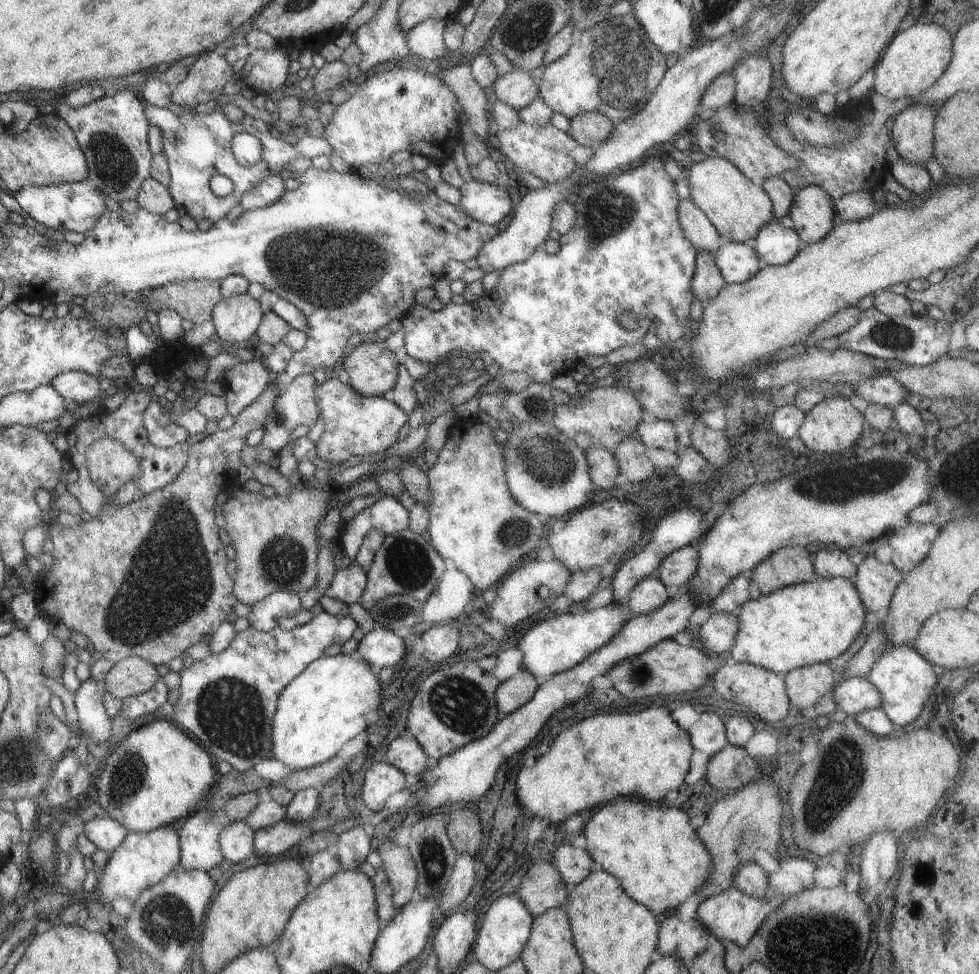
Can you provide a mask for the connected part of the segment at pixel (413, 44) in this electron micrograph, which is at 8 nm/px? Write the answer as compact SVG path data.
M443 19L419 21L404 36L409 54L418 56L420 64L427 60L433 60L436 63L449 51L442 42L444 27L445 20Z

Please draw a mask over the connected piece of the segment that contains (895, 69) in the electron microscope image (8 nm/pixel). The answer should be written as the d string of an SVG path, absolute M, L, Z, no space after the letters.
M917 23L896 32L882 50L873 70L872 87L887 99L914 98L929 88L947 68L952 55L952 35L935 23Z

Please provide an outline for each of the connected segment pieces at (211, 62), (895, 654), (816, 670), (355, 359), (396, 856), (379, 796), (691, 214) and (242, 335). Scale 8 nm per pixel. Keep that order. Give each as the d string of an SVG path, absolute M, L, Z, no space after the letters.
M213 49L201 53L188 62L185 78L172 89L170 102L179 106L194 106L214 100L224 84L236 75L224 58Z
M909 644L885 649L864 676L864 679L879 692L882 698L879 708L896 729L897 726L905 726L920 714L929 692L935 686L936 678L932 664L921 658Z
M826 662L794 668L783 675L790 706L801 710L813 706L823 695L829 695L837 683L835 671Z
M364 342L350 348L339 362L348 374L348 386L364 397L381 397L396 381L399 359L383 342Z
M394 840L379 844L375 852L392 890L392 905L395 910L401 908L410 900L415 886L416 870L410 852L405 845L399 846Z
M385 761L375 762L364 772L359 796L369 810L381 810L385 799L403 788L404 780L404 774L394 766Z
M681 199L677 205L678 223L686 239L696 248L712 255L718 232L707 220L707 217L693 204L690 199Z
M247 293L221 298L210 315L214 326L213 338L229 346L253 336L263 316L259 302Z

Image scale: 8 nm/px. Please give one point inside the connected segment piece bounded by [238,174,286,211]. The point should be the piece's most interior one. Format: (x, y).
(270, 189)

